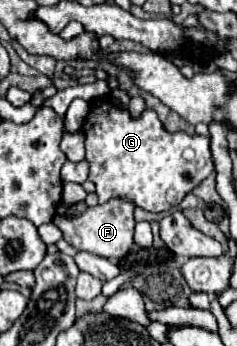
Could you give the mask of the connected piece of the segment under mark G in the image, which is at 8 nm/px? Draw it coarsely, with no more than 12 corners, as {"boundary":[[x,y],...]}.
{"boundary":[[92,102],[84,136],[100,204],[178,206],[214,170],[208,136]]}

